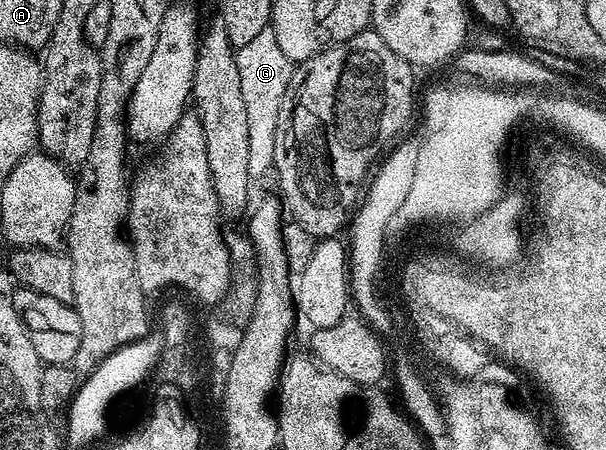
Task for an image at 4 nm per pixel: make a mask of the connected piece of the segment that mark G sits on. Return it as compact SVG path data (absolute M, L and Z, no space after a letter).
M273 27L264 31L237 49L237 68L240 71L240 86L248 115L248 172L251 179L258 180L273 169L275 158L276 124L279 123L280 108L291 82L294 64L284 55L276 41Z

